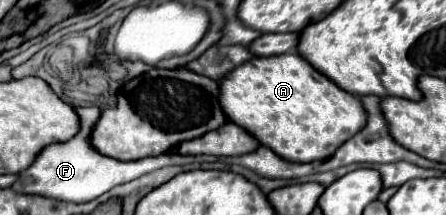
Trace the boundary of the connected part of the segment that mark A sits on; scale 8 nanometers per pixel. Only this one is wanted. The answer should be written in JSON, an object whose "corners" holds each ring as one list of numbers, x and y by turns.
{"corners":[[300,53,254,57,222,79,220,97,222,109,232,123,244,127,280,157,298,163,328,159,346,139,354,137,368,119,358,95,340,89]]}

